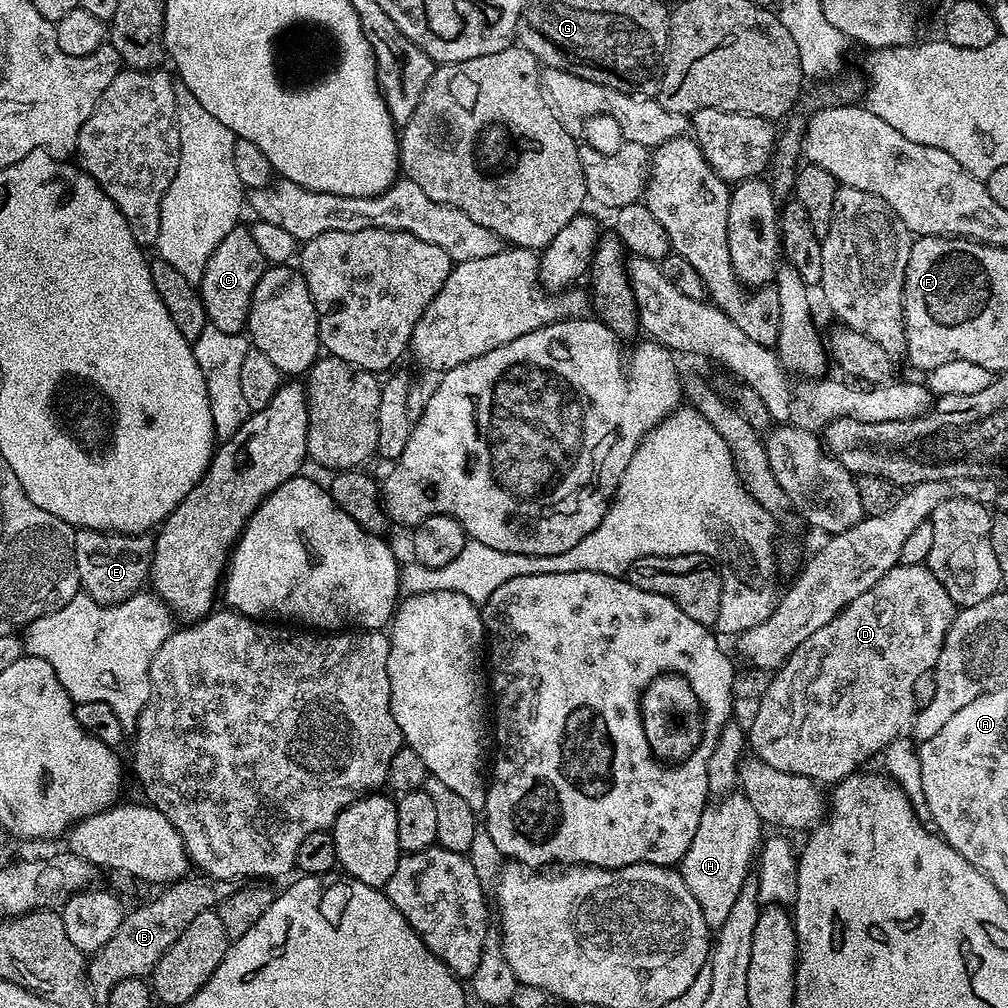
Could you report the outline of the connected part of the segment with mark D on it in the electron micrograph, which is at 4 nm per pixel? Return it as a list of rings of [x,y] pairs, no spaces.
[[[899,563],[895,568],[891,568],[876,585],[866,590],[866,594],[858,594],[858,598],[854,598],[854,602],[847,604],[840,615],[826,622],[822,630],[814,630],[814,634],[810,634],[810,638],[806,638],[806,642],[802,642],[798,650],[794,650],[794,654],[790,654],[790,658],[775,669],[773,676],[776,677],[769,682],[768,689],[765,690],[764,697],[761,698],[760,705],[757,706],[756,713],[752,716],[752,725],[747,725],[746,728],[746,744],[751,755],[766,762],[767,766],[774,766],[776,770],[804,775],[824,786],[826,784],[835,786],[852,773],[861,771],[867,765],[864,763],[871,756],[879,757],[888,747],[888,743],[897,739],[903,733],[900,732],[903,728],[905,731],[911,725],[918,711],[914,698],[914,682],[921,674],[932,672],[935,669],[940,647],[944,645],[944,639],[954,622],[957,611],[957,604],[950,598],[950,594],[946,594],[946,586],[942,586],[942,582],[938,582],[938,578],[934,578],[934,574],[924,564]]]

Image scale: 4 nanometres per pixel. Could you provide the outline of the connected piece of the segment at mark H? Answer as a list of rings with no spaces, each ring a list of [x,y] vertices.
[[[740,790],[721,796],[705,807],[698,830],[694,830],[690,850],[686,850],[681,858],[678,871],[690,894],[698,898],[698,906],[702,906],[702,918],[706,918],[706,926],[710,930],[718,929],[722,922],[726,922],[742,886],[750,879],[751,872],[748,871],[751,868],[753,871],[762,844],[760,829],[762,823],[757,811]]]

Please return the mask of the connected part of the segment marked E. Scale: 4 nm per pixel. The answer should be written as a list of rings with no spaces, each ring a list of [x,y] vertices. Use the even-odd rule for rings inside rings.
[[[81,528],[74,538],[74,558],[83,595],[99,604],[120,604],[145,587],[152,571],[155,539],[148,534],[127,536],[125,532],[99,532]]]

